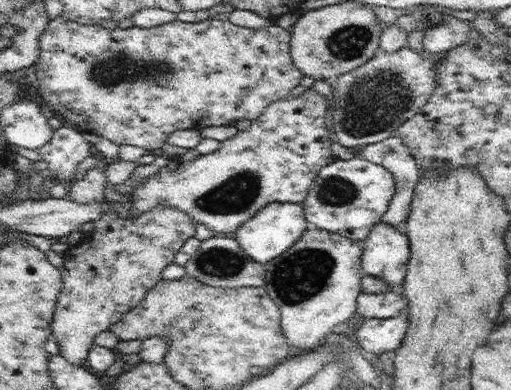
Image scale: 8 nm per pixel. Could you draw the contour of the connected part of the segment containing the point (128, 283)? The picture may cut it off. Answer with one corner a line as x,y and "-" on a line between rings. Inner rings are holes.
104,199
103,202
106,204
106,212
104,212
103,217
97,219
97,221
93,221
92,225
95,230
89,233
83,233
80,238
81,241
74,246
70,246
66,255
59,261
59,269
62,274
62,281
64,285
59,293
59,298
52,320
52,335
57,339
60,355
74,365
83,365
81,362
86,360
88,352
94,345
94,340
98,333
109,331
112,324
119,322
123,318
123,315
127,314
127,311
135,308
135,306
137,306
146,297
149,290
151,290
151,288
153,288
162,278
161,272
163,272
169,264
174,262
176,252
179,252
179,249
185,244
185,241
189,240
192,236
195,236
196,233
195,221
193,221
191,217
187,217
187,214
184,212
181,212
172,206
160,204
149,212
133,212
133,215
130,218
124,220
123,218
120,218
119,211
113,208
113,201

